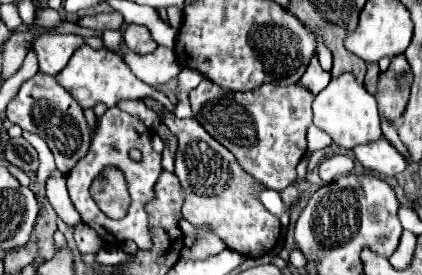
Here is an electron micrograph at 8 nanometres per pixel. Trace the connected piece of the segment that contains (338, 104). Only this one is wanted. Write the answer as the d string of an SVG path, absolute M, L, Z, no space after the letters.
M348 73L340 75L338 79L332 79L330 85L316 95L312 109L314 109L314 125L324 133L328 133L332 141L346 151L362 143L378 141L382 137L374 95L370 95L364 89L364 85L356 83L356 79L352 79L352 75Z

